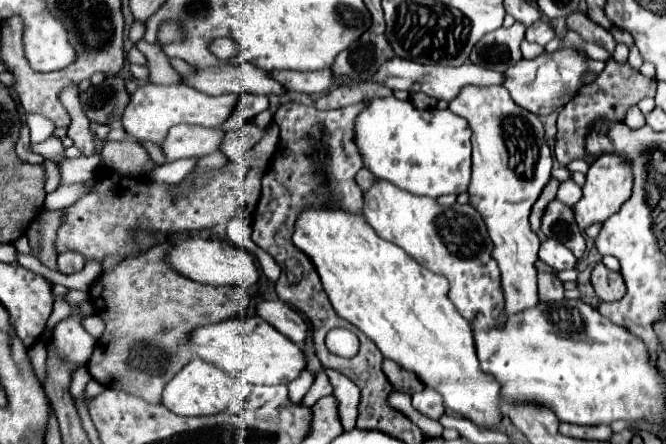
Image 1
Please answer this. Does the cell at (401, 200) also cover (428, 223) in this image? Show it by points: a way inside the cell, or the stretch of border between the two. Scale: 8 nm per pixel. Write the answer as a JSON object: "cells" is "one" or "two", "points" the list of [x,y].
{"cells":"one","points":[[415,225]]}

